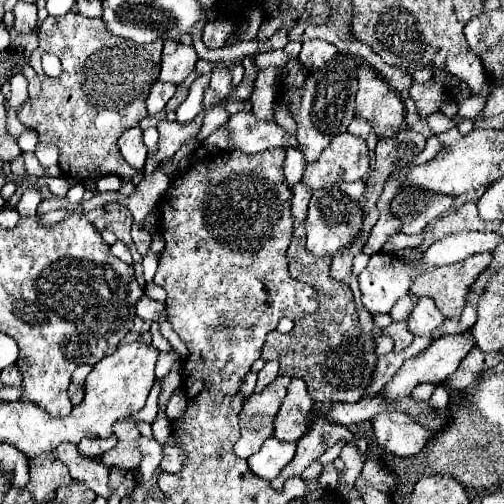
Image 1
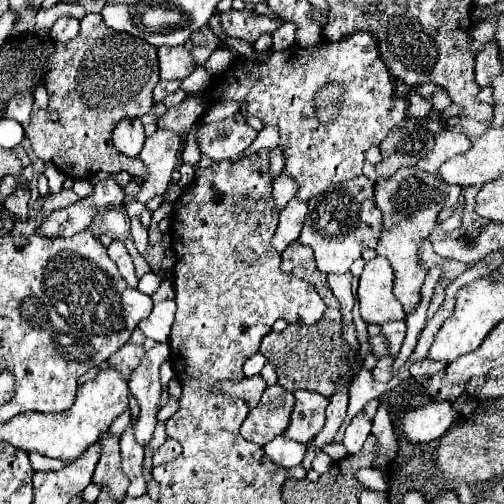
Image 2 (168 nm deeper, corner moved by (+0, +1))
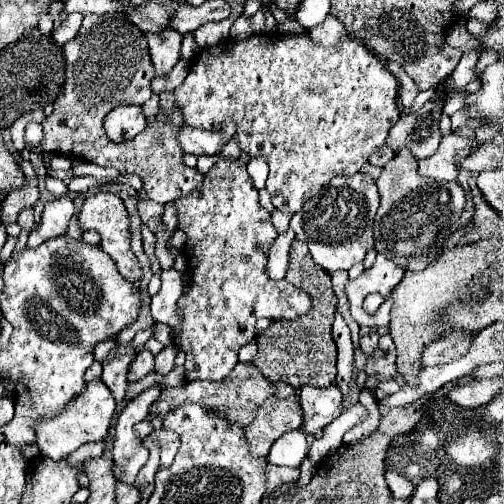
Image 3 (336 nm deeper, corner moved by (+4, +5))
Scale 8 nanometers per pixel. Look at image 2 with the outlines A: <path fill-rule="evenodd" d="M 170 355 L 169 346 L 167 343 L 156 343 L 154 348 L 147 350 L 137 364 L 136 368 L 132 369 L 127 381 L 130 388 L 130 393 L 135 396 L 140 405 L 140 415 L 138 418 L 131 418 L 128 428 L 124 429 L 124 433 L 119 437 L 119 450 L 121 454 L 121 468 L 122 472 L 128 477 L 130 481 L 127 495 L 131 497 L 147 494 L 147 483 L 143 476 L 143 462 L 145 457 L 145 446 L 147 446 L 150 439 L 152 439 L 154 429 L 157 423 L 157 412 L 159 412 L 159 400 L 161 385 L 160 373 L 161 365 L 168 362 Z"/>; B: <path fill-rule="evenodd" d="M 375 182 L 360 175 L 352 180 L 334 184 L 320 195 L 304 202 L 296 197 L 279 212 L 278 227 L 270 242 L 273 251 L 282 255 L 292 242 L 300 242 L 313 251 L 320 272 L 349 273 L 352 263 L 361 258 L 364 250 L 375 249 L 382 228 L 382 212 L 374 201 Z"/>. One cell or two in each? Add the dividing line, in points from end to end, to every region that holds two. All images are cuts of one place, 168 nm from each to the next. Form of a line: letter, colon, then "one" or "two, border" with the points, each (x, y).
A: two, border (137, 418), (134, 436), (144, 447)
B: two, border (307, 202), (307, 209), (297, 240)

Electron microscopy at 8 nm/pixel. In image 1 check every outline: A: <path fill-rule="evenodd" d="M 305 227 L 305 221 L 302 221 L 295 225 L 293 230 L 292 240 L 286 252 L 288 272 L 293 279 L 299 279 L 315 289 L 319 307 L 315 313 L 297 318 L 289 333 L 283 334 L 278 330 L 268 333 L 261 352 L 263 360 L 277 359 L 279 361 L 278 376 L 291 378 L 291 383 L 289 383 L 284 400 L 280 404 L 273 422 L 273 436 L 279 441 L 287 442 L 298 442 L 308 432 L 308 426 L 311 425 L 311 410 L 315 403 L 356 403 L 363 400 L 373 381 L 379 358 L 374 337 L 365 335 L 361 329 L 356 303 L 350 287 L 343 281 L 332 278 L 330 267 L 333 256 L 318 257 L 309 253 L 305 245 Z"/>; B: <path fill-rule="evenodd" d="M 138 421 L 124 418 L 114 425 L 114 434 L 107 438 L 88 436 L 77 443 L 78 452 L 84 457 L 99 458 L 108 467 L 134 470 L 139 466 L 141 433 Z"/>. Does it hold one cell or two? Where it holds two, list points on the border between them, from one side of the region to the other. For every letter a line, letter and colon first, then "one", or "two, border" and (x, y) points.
A: two, border (291, 378), (302, 379), (305, 382), (307, 393), (315, 402)
B: two, border (114, 434), (116, 443), (99, 458)

